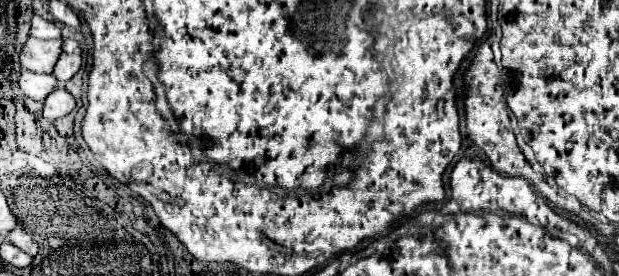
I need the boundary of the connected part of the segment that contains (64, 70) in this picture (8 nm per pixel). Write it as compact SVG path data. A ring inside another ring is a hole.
M63 39L63 51L59 55L59 61L53 69L53 77L57 81L69 81L77 69L81 67L81 47L73 39Z

